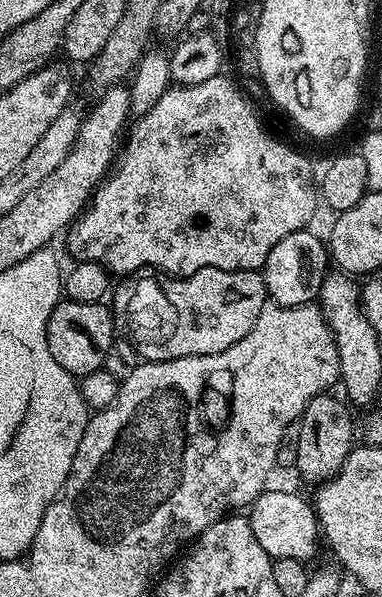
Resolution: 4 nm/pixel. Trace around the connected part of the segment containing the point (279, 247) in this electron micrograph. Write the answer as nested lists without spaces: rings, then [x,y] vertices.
[[[305,227],[294,231],[294,235],[286,235],[286,239],[274,243],[274,251],[266,255],[262,272],[268,296],[275,304],[286,307],[311,305],[320,296],[324,278],[330,273],[330,254],[325,238],[310,230]]]

